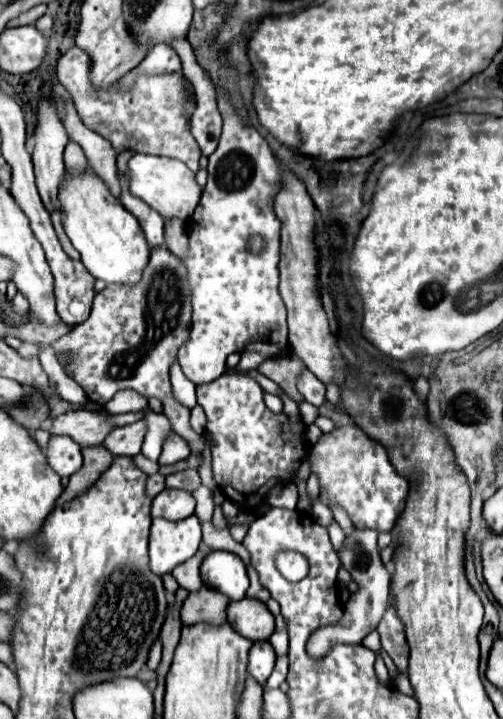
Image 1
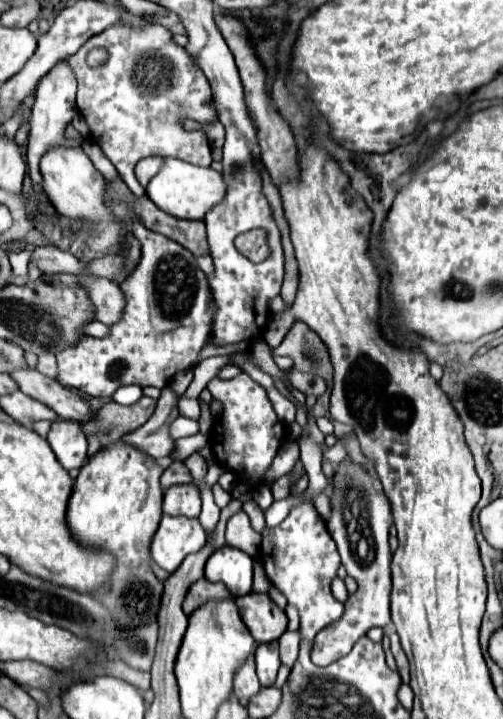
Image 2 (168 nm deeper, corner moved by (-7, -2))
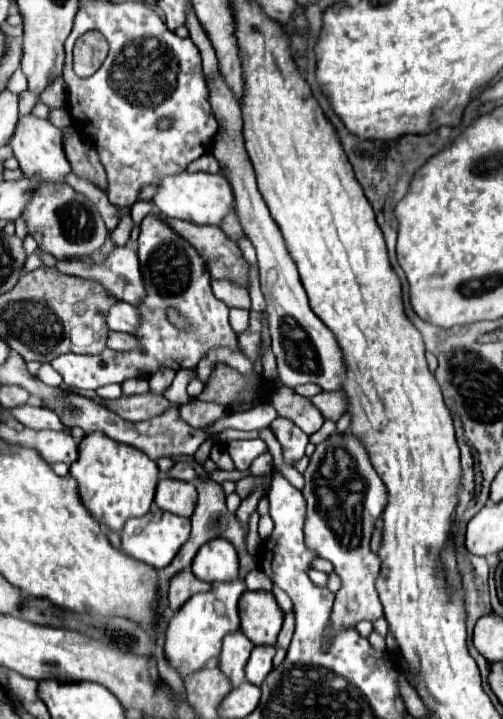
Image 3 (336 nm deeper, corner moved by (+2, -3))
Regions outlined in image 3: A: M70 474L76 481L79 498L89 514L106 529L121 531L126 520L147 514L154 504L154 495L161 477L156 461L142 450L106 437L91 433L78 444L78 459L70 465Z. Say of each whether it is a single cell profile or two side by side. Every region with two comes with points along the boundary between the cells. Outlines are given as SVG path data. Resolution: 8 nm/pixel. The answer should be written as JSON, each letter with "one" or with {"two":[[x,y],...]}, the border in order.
{"A":"one"}

